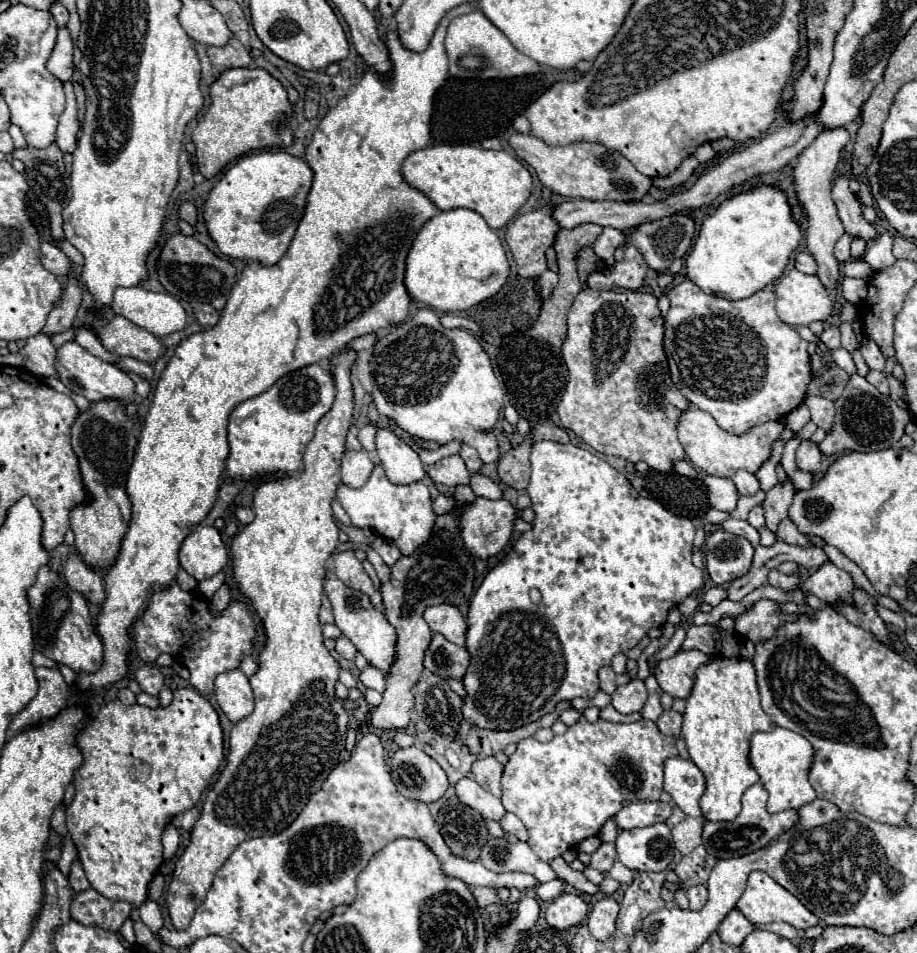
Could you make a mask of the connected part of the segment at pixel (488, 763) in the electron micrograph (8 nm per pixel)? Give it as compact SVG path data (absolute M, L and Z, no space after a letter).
M493 756L481 758L471 766L473 778L491 794L501 798L501 776L503 776L503 764L499 764Z

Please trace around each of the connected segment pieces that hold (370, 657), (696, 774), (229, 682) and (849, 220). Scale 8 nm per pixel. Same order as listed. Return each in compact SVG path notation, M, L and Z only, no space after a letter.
M327 576L325 580L325 592L331 600L333 606L333 614L335 614L335 624L339 626L339 630L343 632L345 638L349 638L355 648L367 658L367 662L371 666L375 666L377 670L381 670L385 676L389 674L393 662L395 662L395 652L397 652L397 632L395 628L389 624L383 608L377 608L371 604L369 596L353 588L347 588L337 576Z
M679 756L665 760L665 790L671 794L673 802L687 814L687 816L701 816L699 800L705 792L705 776L703 772L691 762Z
M241 670L223 672L215 678L215 698L231 722L239 722L255 708L249 678Z
M837 176L833 184L833 200L839 210L839 218L845 226L845 232L851 236L861 236L867 242L877 236L873 224L869 224L861 214L861 204L857 196L849 190L849 180L845 176Z

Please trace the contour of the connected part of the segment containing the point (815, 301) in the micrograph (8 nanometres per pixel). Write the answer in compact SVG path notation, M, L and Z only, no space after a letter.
M797 268L785 270L785 274L775 284L775 294L777 294L777 314L785 324L791 324L791 326L795 324L809 326L815 320L825 322L833 312L833 302L825 286L821 284L821 280L817 276L803 274Z

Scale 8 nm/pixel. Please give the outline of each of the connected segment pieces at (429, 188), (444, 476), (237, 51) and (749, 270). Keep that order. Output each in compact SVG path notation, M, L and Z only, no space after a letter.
M436 144L423 150L417 150L409 154L403 162L403 176L407 182L411 182L415 188L423 190L439 210L453 210L453 208L471 208L479 212L491 228L503 228L517 210L527 202L533 190L533 178L527 166L511 156L505 150L485 150L481 146L473 144Z
M457 454L443 458L437 464L429 466L427 476L435 484L445 484L445 486L457 486L457 484L469 482L469 472L467 472L467 468L463 466L463 460Z
M231 38L231 42L227 42L227 46L221 48L209 46L207 54L211 58L211 64L219 72L225 72L229 68L247 68L251 64L249 50L237 38Z
M755 186L721 202L701 224L695 246L687 254L687 278L703 292L729 300L749 298L773 284L799 246L803 230L793 220L793 208L777 186Z

